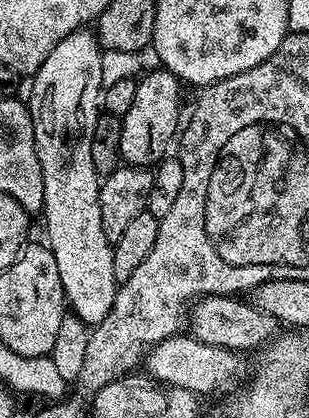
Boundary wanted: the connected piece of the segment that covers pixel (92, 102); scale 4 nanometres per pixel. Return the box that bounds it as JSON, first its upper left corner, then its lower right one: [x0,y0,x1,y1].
[26,31,118,323]

